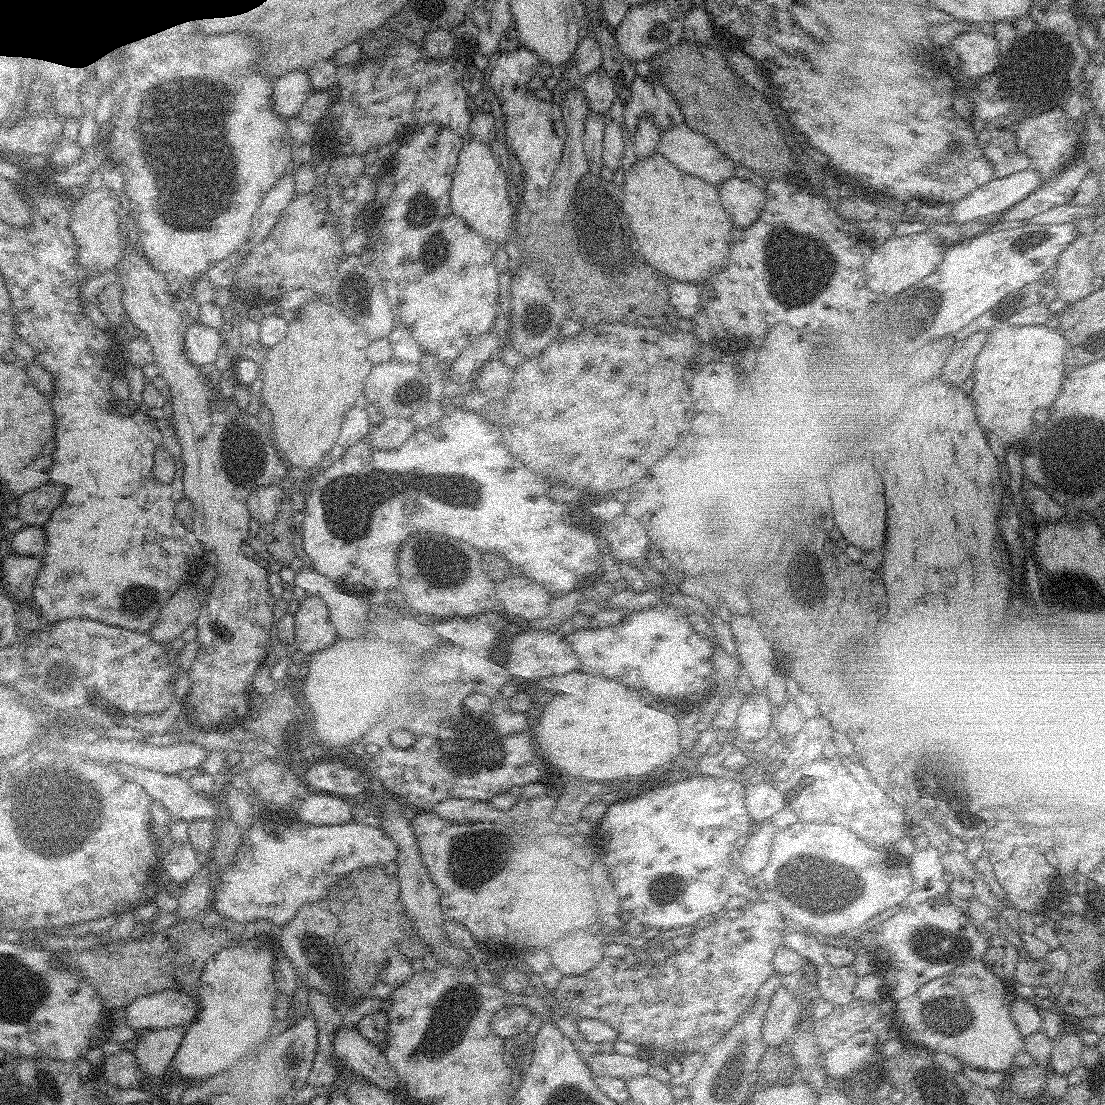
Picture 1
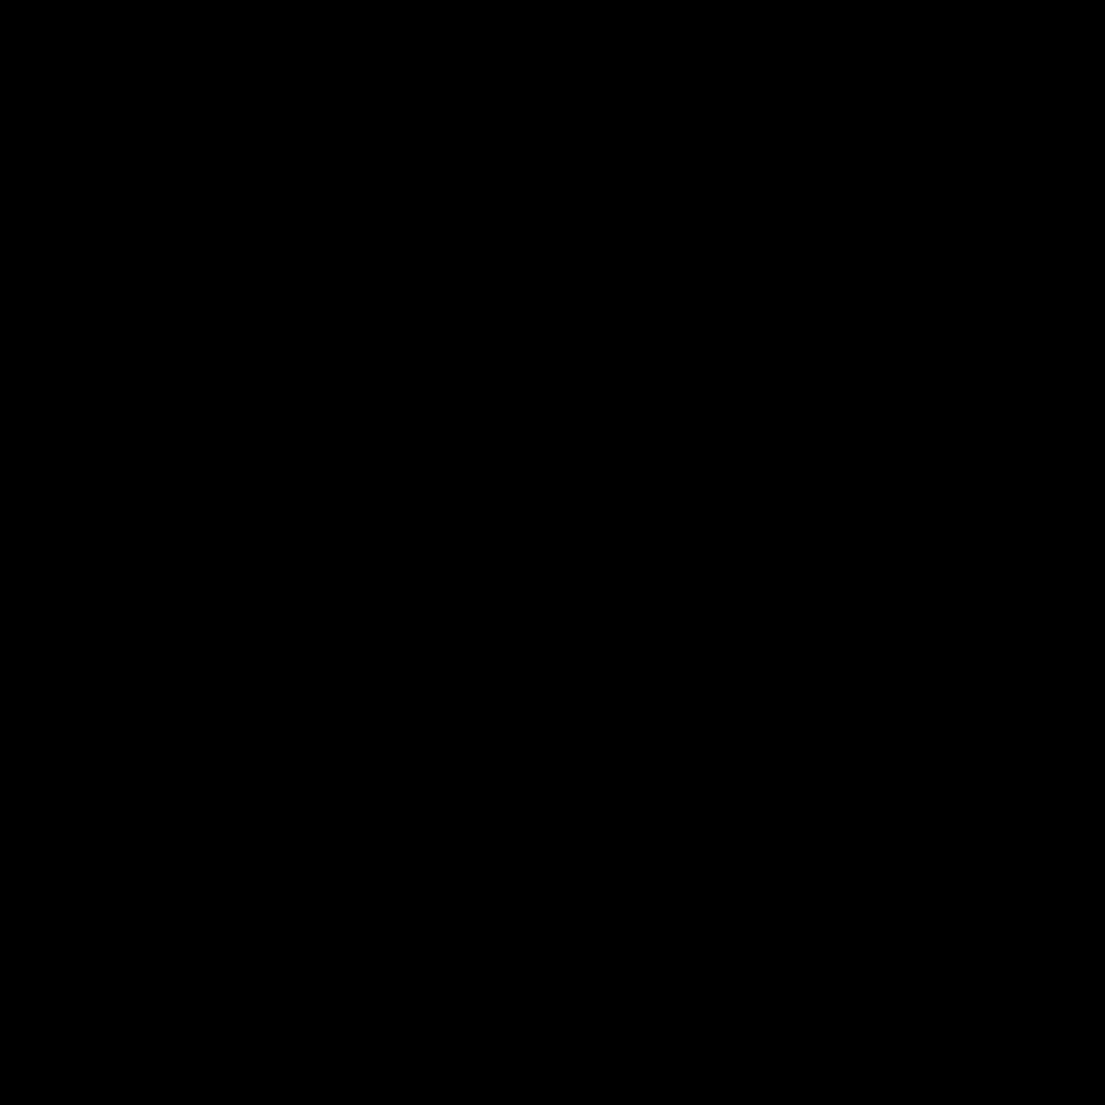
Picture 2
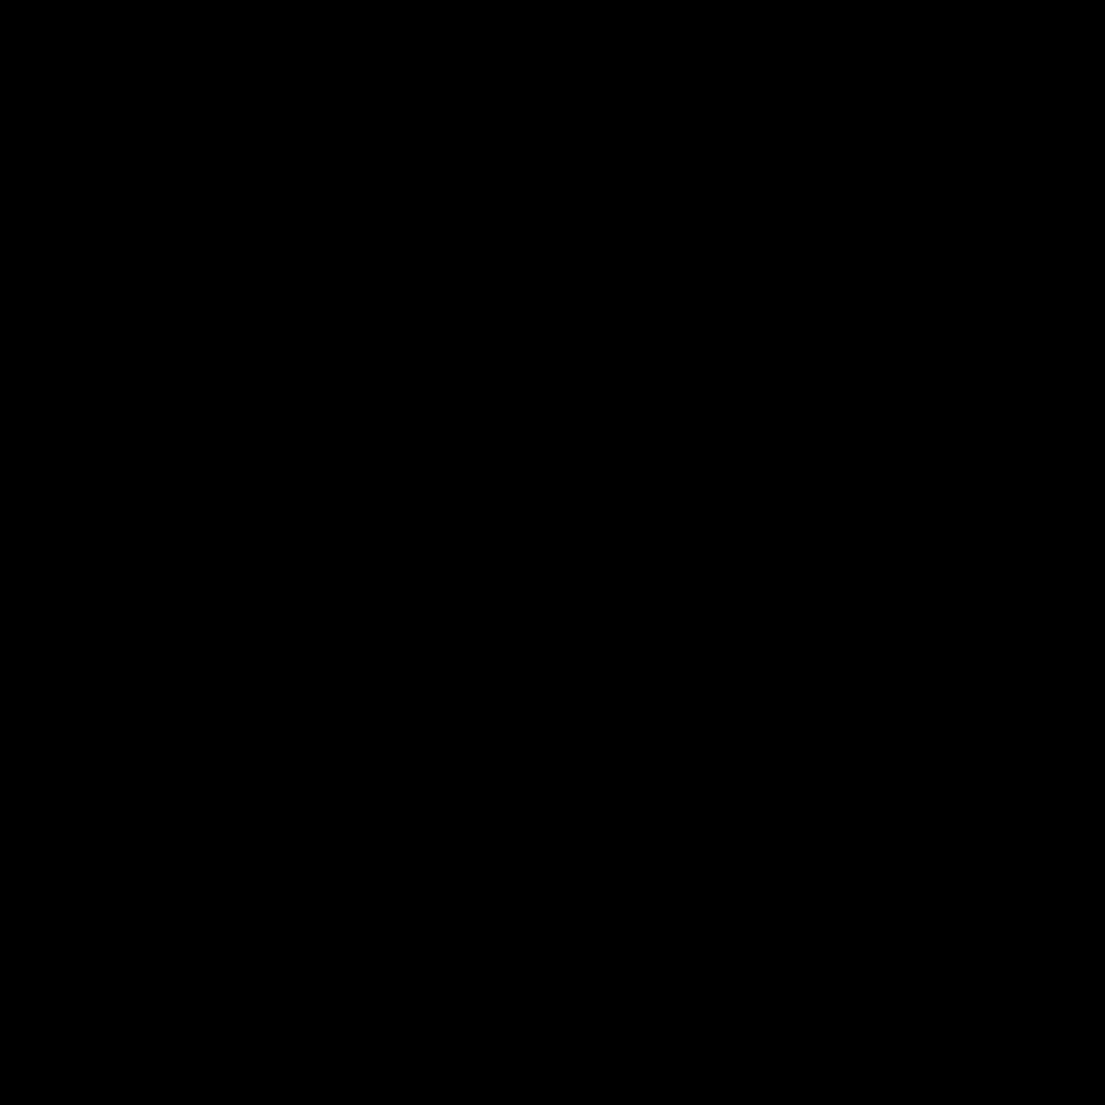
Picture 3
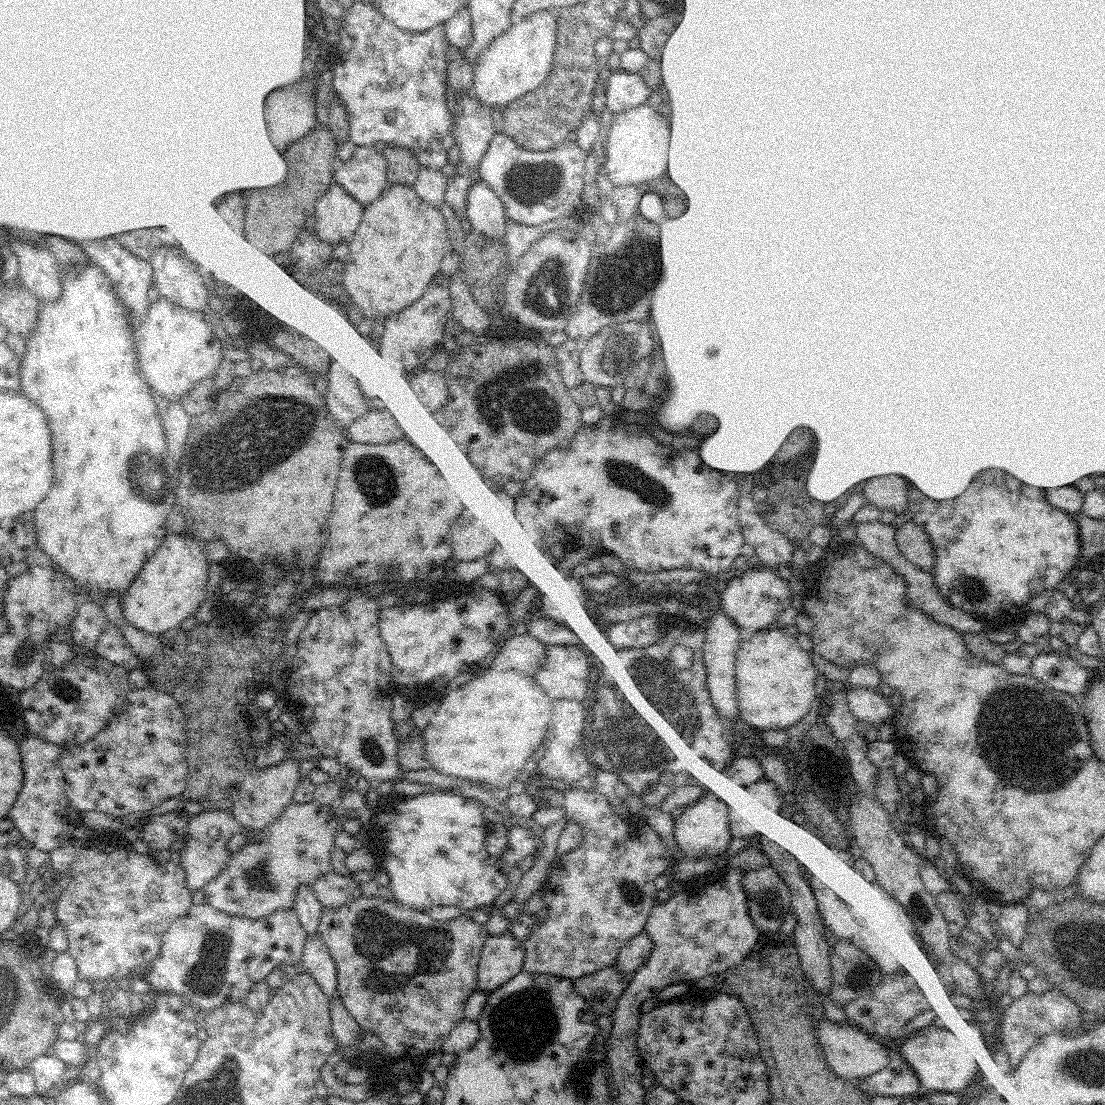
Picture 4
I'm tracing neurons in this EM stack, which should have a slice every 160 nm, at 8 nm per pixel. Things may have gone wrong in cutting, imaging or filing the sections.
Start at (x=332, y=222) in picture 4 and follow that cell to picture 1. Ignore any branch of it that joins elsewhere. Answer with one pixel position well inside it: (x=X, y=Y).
(x=741, y=198)

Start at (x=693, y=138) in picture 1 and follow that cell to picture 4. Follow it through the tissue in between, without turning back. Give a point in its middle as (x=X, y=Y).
(x=364, y=177)

